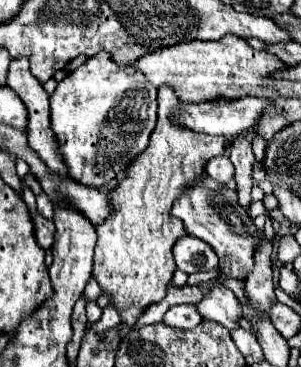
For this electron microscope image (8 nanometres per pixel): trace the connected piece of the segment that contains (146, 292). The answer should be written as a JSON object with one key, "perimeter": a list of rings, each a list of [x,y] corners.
{"perimeter":[[[161,87],[159,119],[149,147],[129,165],[129,177],[119,181],[119,187],[109,193],[115,211],[97,227],[99,239],[93,277],[101,291],[109,295],[109,305],[119,311],[121,323],[127,327],[133,327],[149,305],[165,299],[177,269],[171,247],[179,237],[187,235],[187,231],[177,217],[171,217],[173,199],[203,175],[203,167],[211,157],[225,153],[225,137],[209,137],[175,125],[169,119],[169,111],[175,107],[179,107],[179,101],[173,91]]]}

